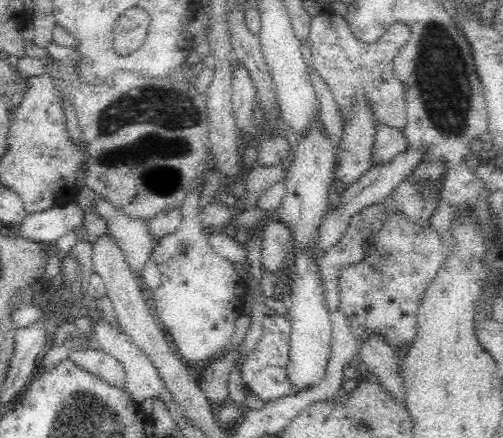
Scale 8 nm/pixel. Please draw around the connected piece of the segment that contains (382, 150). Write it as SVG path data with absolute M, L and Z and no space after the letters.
M380 125L375 127L375 142L371 151L371 165L380 165L392 161L398 153L406 150L407 139L404 130Z

